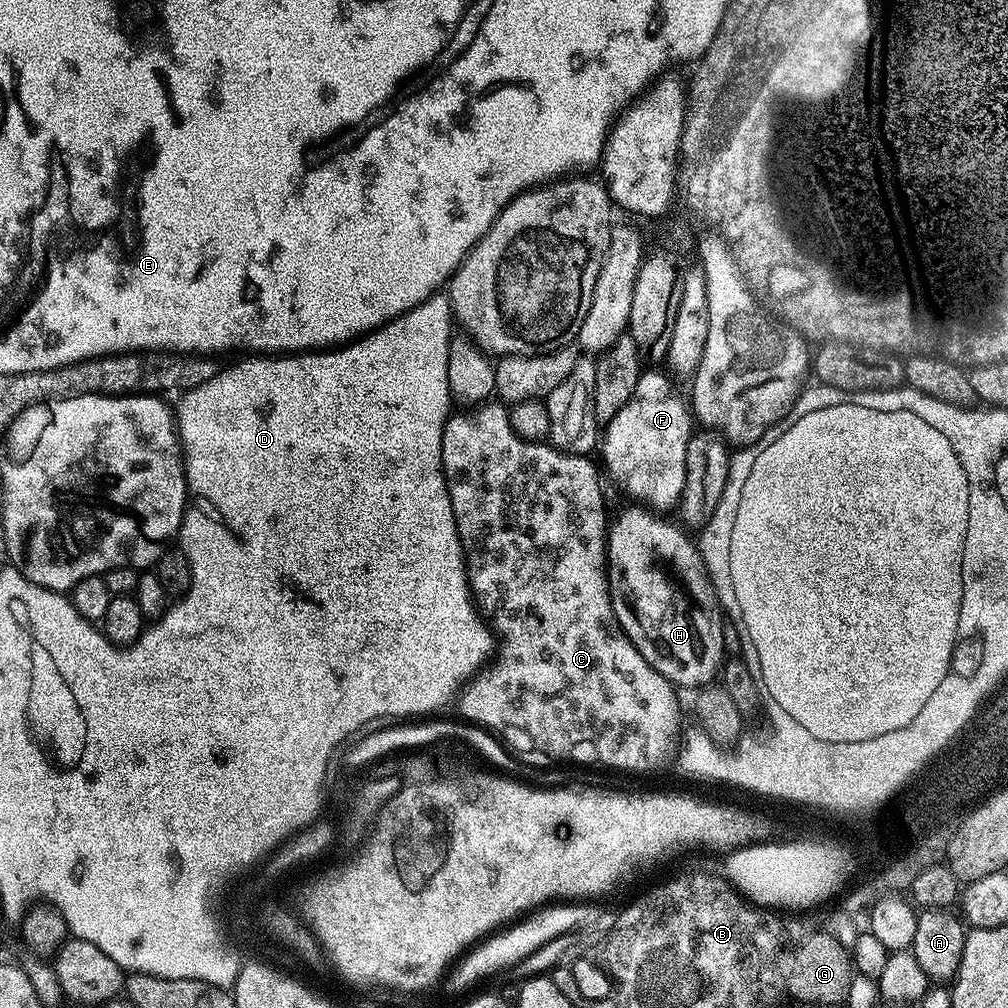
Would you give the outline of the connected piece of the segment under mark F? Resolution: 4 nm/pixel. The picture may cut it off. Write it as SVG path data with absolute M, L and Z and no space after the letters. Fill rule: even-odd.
M641 371L638 378L638 386L634 386L634 394L618 414L603 429L602 452L604 448L604 464L612 475L611 483L621 493L629 496L629 501L643 506L656 514L668 514L675 509L680 502L682 486L686 482L686 454L688 440L694 435L693 417L690 408L672 393L673 381L663 371Z

